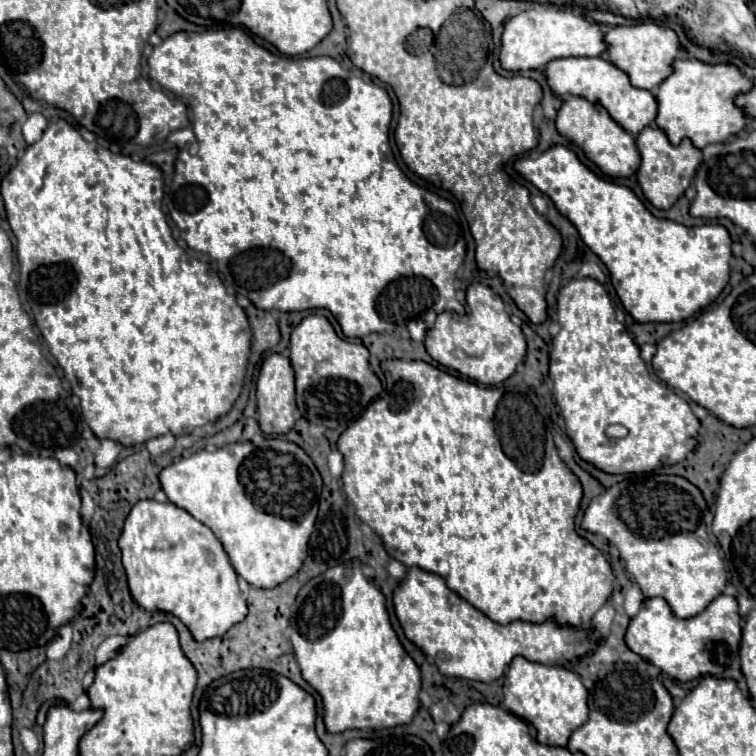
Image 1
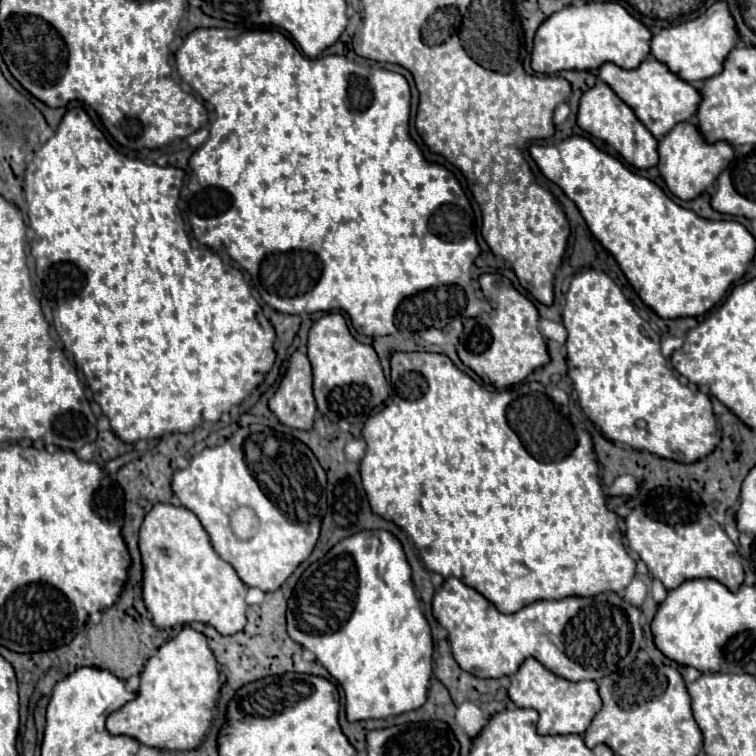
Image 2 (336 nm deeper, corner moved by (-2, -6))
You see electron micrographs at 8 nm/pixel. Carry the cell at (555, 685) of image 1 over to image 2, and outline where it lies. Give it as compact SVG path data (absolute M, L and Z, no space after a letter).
M529 657L523 661L519 671L511 677L509 697L517 707L529 707L539 713L539 733L541 735L583 735L601 709L601 697L597 693L595 681L567 681L545 669L537 659Z

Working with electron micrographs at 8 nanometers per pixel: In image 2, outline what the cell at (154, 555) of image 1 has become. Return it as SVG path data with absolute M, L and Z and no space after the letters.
M157 503L145 515L139 529L139 549L143 557L143 601L159 629L177 623L203 621L221 635L233 635L245 627L247 585L235 569L223 561L199 523L197 515L185 507Z

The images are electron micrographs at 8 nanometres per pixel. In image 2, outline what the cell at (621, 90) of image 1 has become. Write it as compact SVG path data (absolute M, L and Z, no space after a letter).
M645 59L637 69L621 69L613 63L605 63L597 77L611 85L611 89L635 111L639 121L653 133L655 139L663 139L677 123L687 121L697 113L701 93L677 73L673 73L665 63L657 59Z

